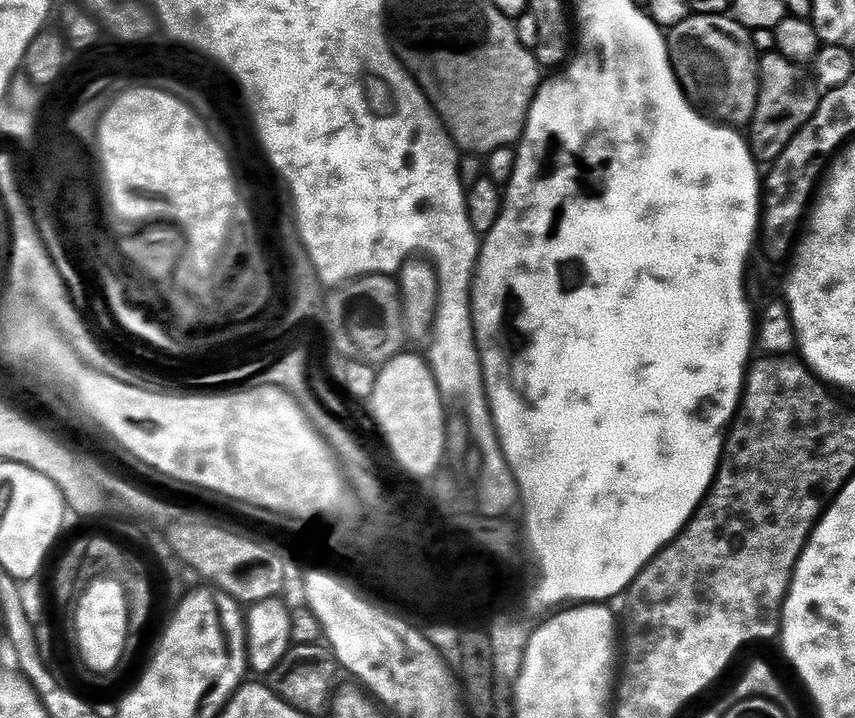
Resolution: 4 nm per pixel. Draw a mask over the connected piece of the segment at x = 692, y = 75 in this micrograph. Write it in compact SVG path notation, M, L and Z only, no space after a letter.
M689 14L684 21L672 27L666 39L672 69L676 71L678 82L688 95L688 99L713 121L723 122L729 126L747 125L754 114L760 93L760 62L752 41L752 33L728 14L722 16Z

